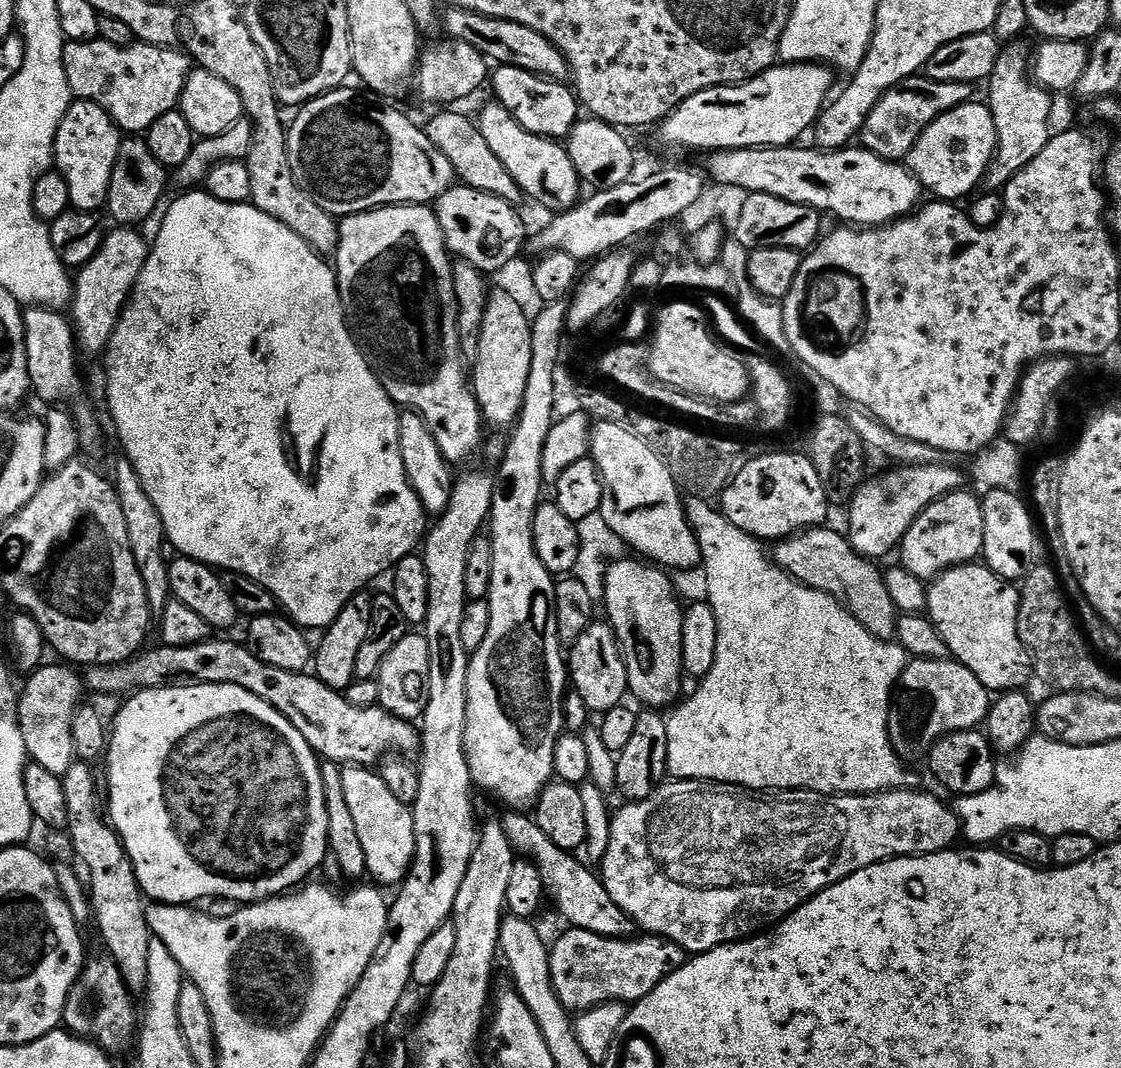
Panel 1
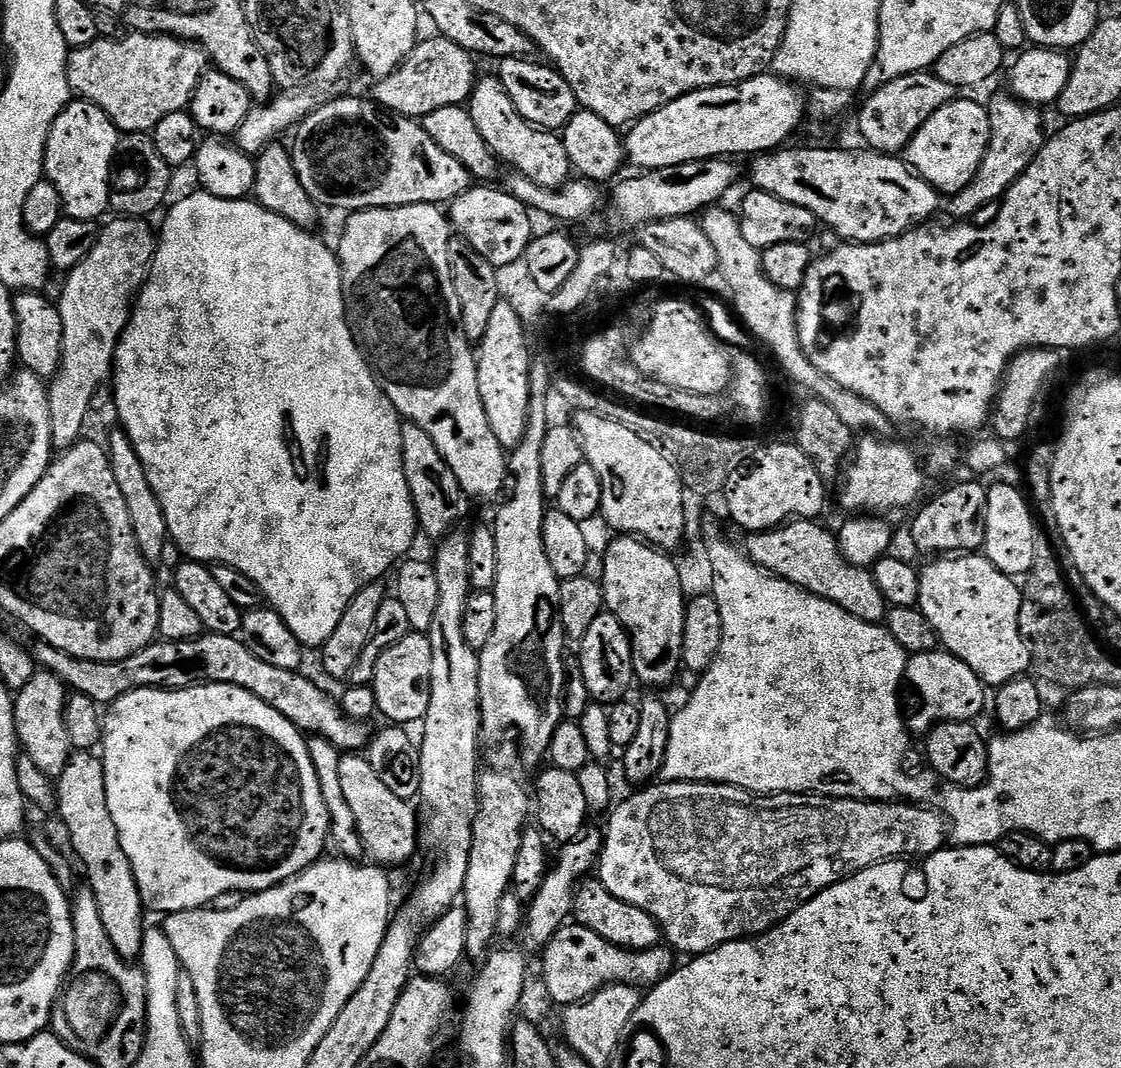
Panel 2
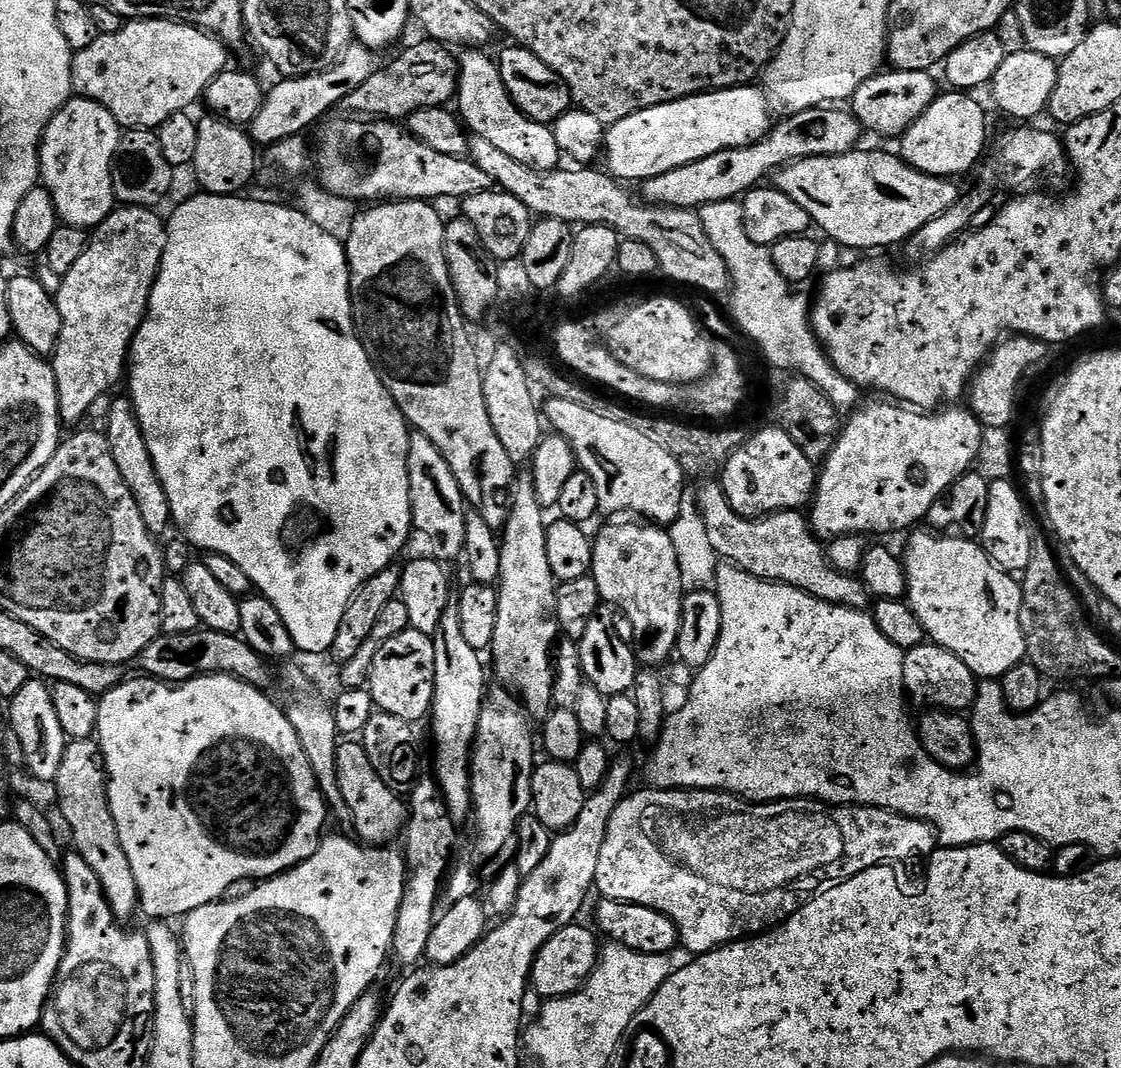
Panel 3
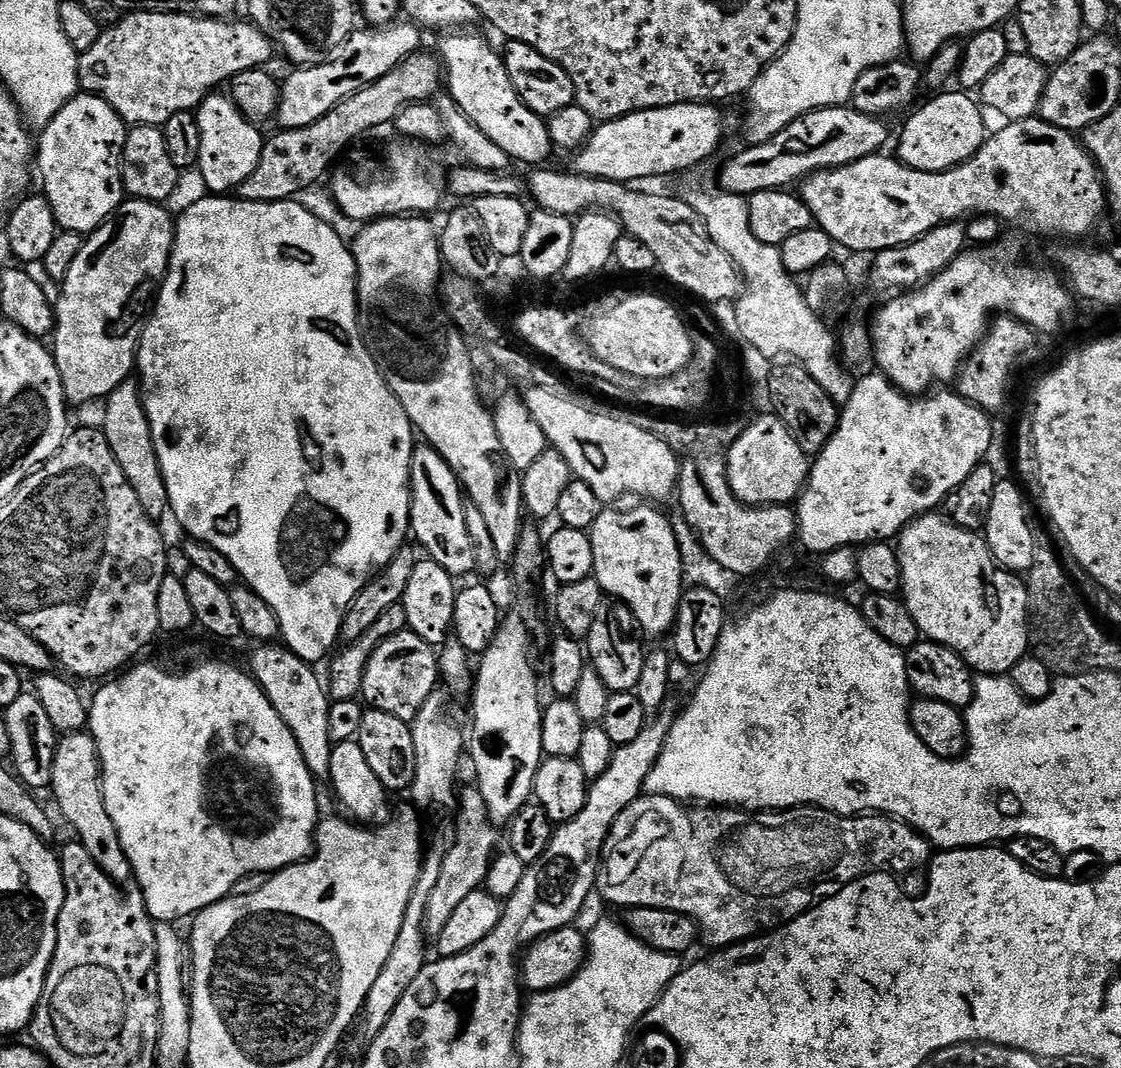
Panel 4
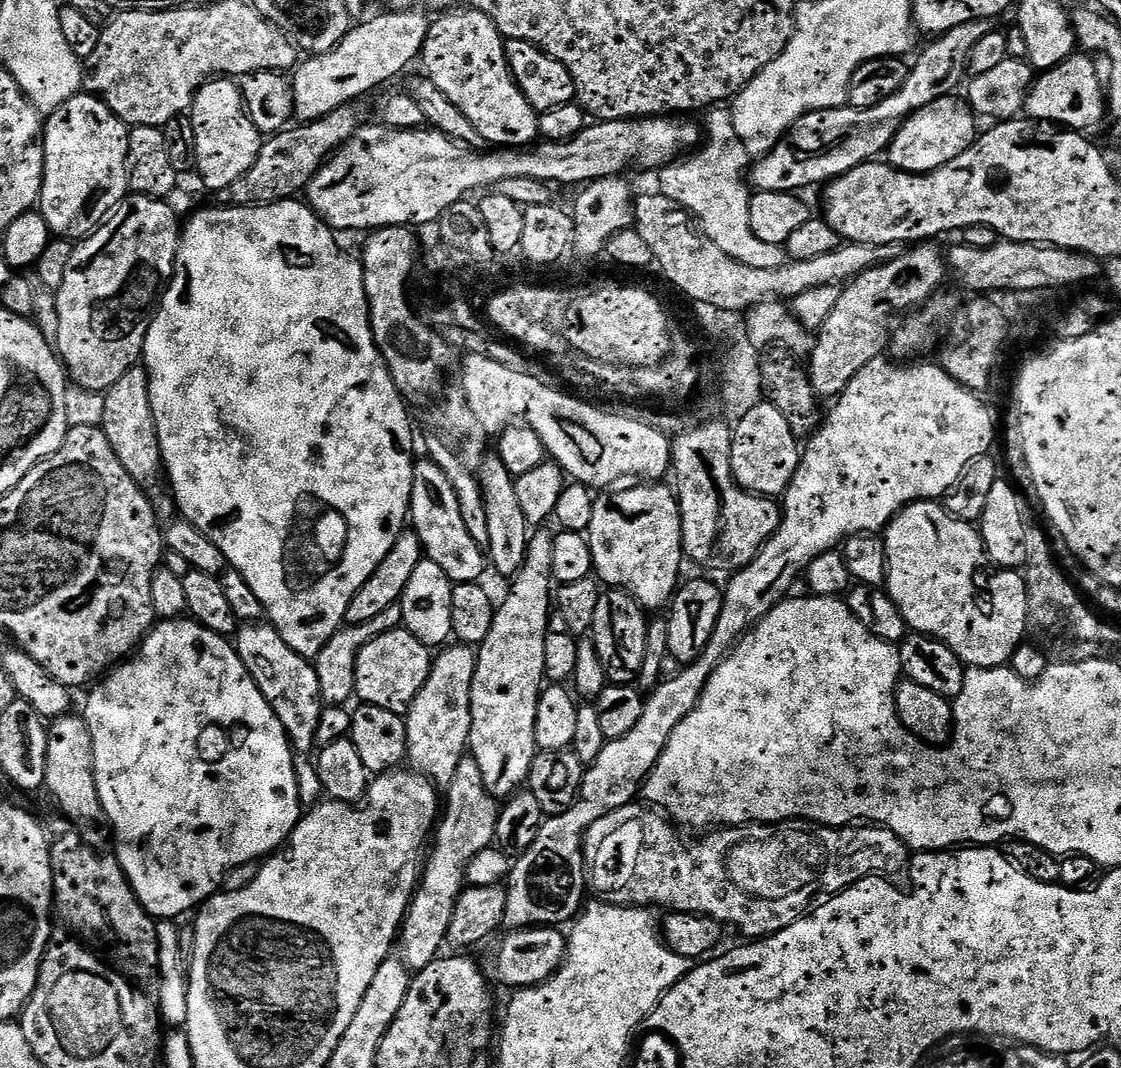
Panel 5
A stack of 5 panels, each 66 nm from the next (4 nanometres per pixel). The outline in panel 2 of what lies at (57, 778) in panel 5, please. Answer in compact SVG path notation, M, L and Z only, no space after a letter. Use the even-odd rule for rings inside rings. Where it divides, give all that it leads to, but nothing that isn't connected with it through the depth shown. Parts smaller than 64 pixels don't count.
M73 751L68 758L66 770L55 781L55 795L58 801L58 819L66 822L70 829L70 842L75 859L84 863L88 875L87 887L96 895L102 914L102 924L114 942L114 948L124 960L135 961L142 950L142 938L146 921L144 899L138 890L130 858L122 850L118 838L118 826L110 818L110 806L106 802L106 774L104 761L95 751Z

